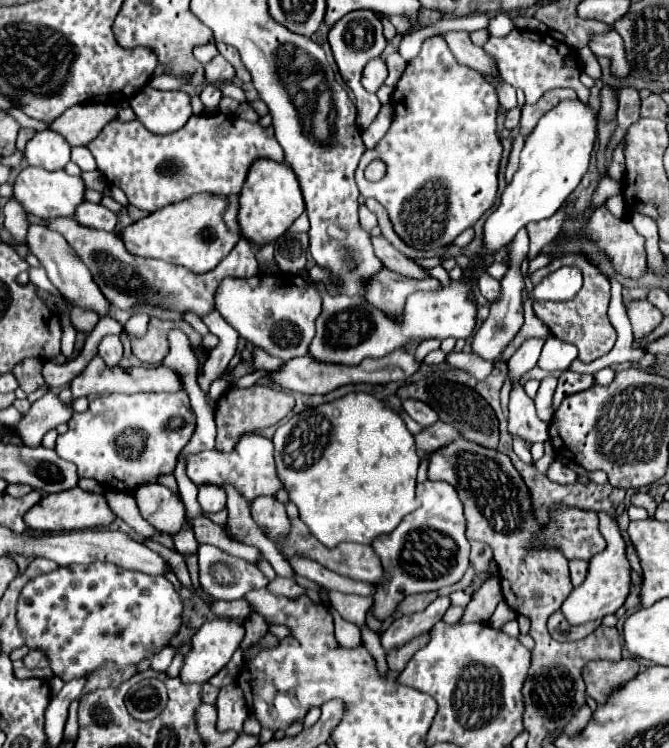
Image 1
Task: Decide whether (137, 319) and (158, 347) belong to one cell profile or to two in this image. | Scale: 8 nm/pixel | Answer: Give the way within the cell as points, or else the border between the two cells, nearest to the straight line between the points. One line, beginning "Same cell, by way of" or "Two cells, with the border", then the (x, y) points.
Two cells, with the border (128, 335), (138, 337), (144, 336), (148, 328), (150, 318)

